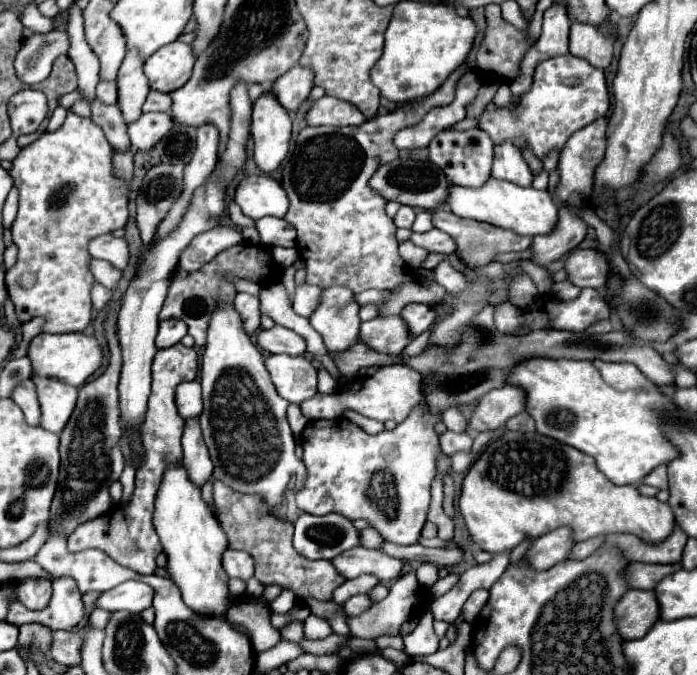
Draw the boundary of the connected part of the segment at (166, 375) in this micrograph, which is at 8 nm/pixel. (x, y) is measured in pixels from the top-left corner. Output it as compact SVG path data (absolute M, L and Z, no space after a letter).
M174 344L170 348L158 350L152 364L152 392L148 398L146 418L142 420L140 434L142 438L142 462L138 464L136 472L136 490L130 498L130 504L116 506L108 514L84 522L68 536L68 550L84 550L84 548L98 548L94 544L102 544L102 552L114 558L120 566L130 568L138 574L152 574L156 568L156 556L162 552L162 544L154 534L152 526L152 512L154 512L154 498L160 488L162 476L172 464L182 462L182 430L186 420L176 410L176 386L188 380L196 380L198 376L198 354L194 348L186 348L184 344Z

